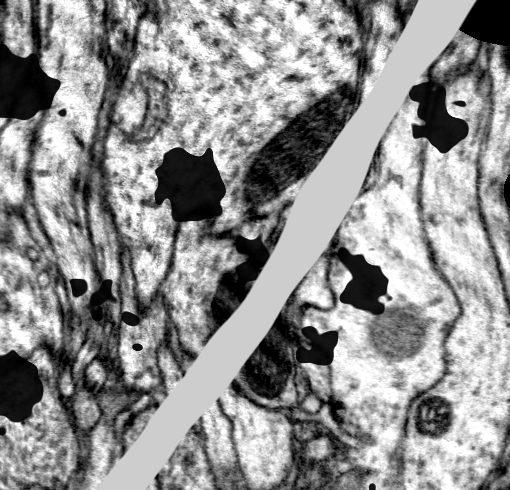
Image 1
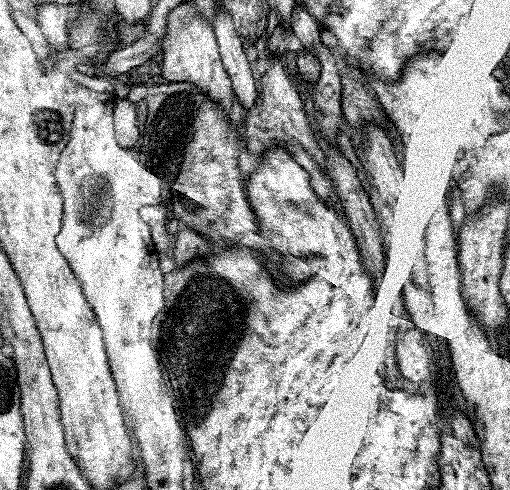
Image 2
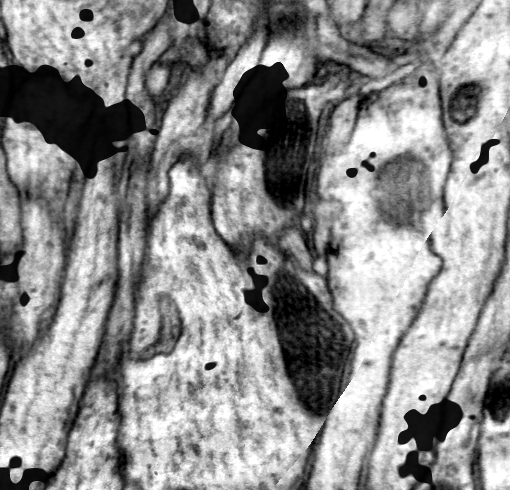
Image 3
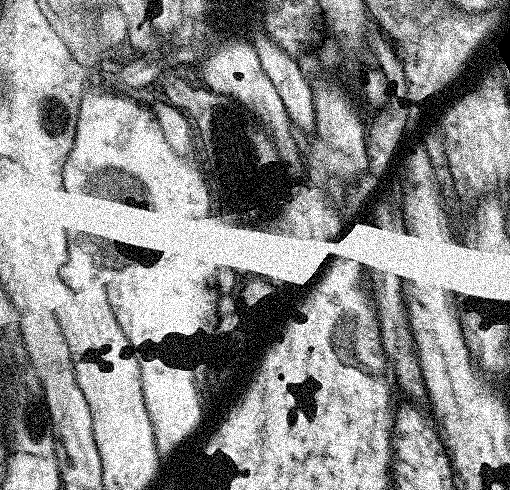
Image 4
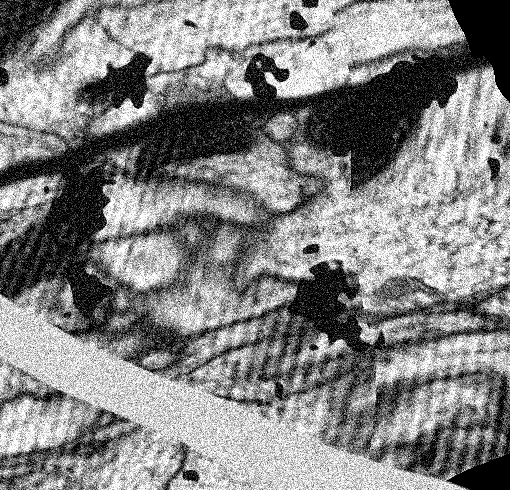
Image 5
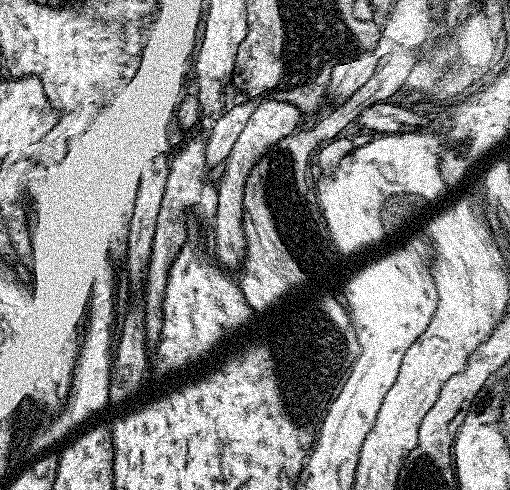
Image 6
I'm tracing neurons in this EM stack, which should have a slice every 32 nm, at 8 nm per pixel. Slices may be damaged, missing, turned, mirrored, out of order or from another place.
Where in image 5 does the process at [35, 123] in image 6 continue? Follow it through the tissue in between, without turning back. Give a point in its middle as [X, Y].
[217, 482]

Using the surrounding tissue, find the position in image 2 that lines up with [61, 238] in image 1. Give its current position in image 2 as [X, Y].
[395, 186]

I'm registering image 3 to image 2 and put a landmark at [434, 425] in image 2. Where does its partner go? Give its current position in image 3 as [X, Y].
[123, 388]

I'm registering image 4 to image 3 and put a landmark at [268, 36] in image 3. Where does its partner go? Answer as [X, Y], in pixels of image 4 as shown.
[247, 32]

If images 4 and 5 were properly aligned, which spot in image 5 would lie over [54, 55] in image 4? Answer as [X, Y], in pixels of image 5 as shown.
[40, 117]

